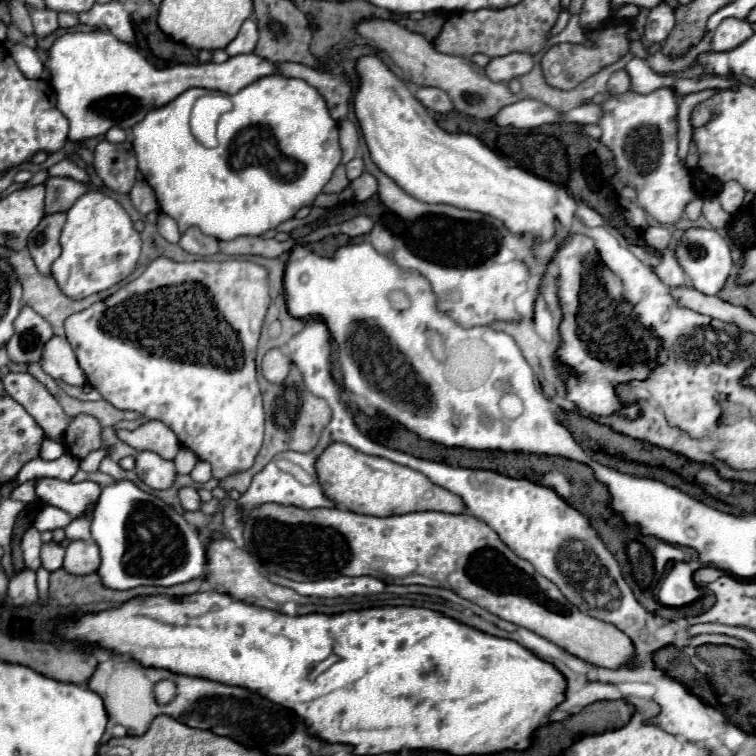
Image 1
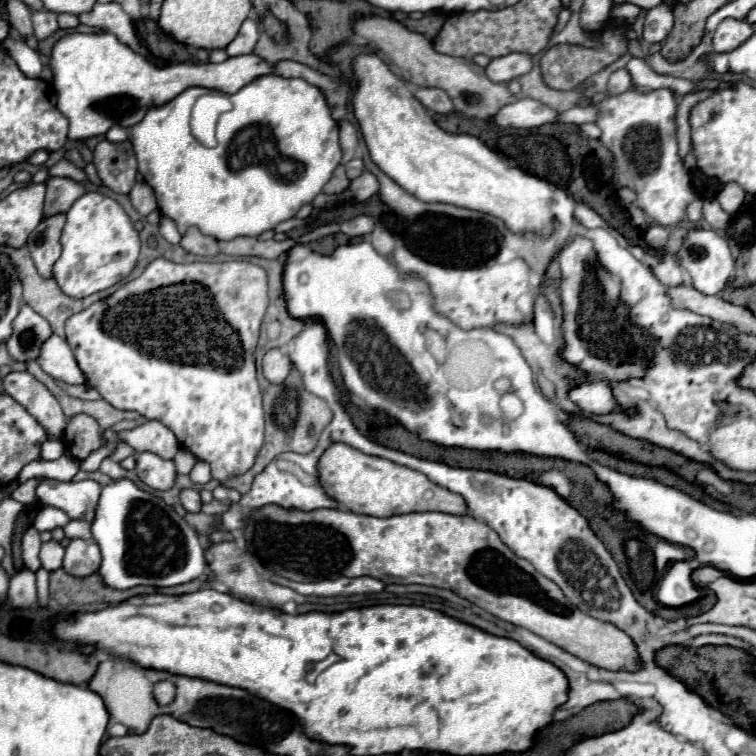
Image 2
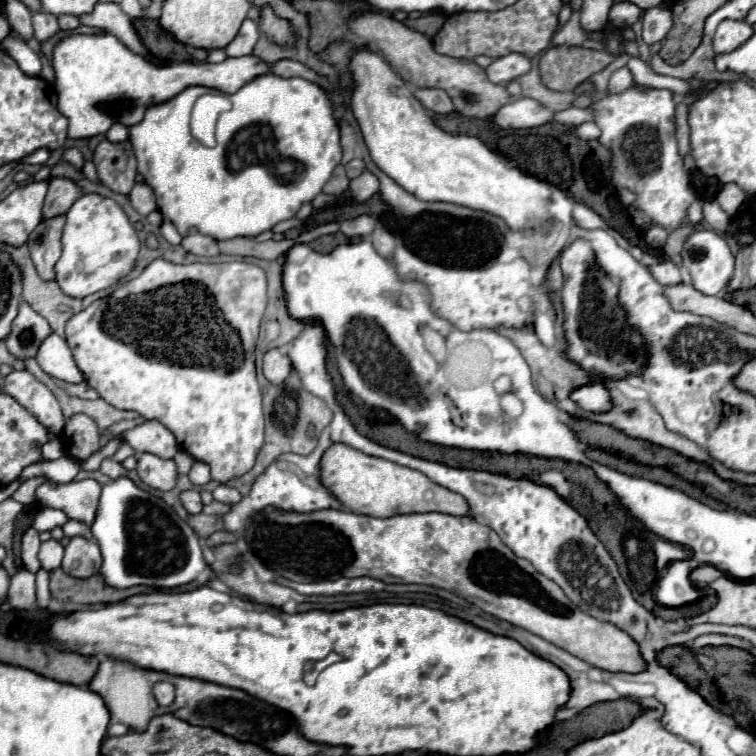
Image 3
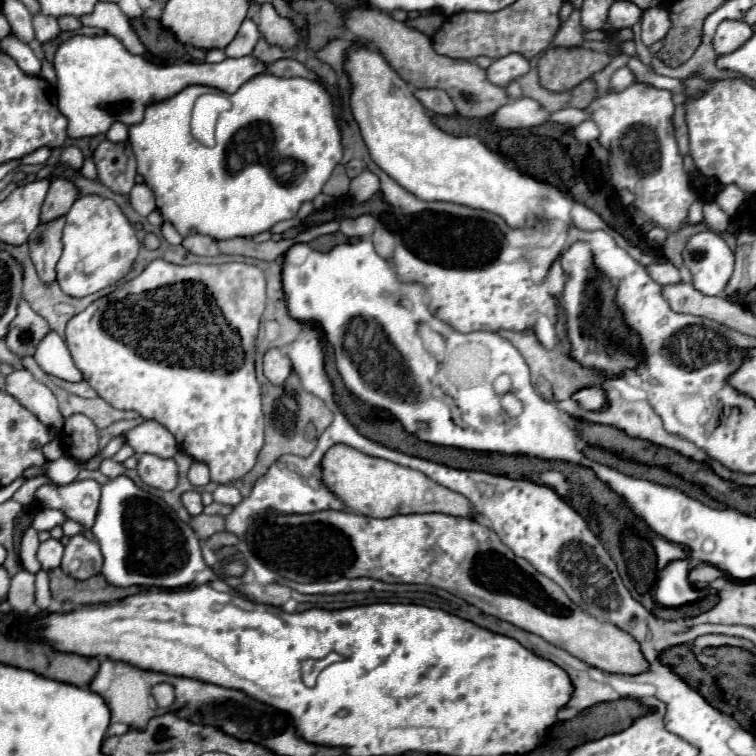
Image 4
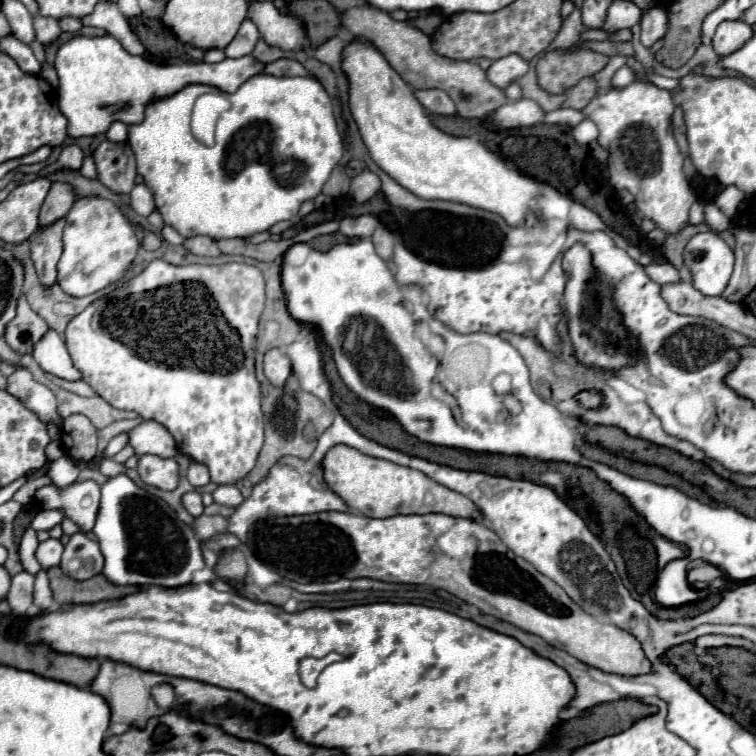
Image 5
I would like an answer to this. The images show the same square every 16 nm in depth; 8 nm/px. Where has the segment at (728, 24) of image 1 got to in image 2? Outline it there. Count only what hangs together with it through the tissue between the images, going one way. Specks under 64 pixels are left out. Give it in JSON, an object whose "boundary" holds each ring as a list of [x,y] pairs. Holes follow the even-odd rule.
{"boundary":[[[728,18],[714,32],[714,40],[712,40],[714,52],[732,52],[742,42],[746,42],[752,34],[754,34],[754,30],[746,20]]]}

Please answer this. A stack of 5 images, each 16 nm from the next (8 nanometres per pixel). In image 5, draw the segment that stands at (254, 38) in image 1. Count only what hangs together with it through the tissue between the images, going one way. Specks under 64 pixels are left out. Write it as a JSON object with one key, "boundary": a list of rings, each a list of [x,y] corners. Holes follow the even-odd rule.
{"boundary":[[[246,18],[246,20],[242,22],[236,38],[224,48],[224,52],[226,52],[228,58],[240,58],[240,56],[252,54],[258,38],[260,38],[260,32],[258,32],[256,24],[254,24],[250,18]]]}

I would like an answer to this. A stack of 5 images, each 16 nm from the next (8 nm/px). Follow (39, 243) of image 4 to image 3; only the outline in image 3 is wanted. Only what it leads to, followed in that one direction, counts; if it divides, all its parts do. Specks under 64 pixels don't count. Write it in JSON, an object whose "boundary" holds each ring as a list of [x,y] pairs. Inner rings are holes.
{"boundary":[[[54,216],[52,220],[42,220],[34,228],[32,236],[28,238],[30,256],[34,260],[34,266],[36,266],[38,274],[44,280],[54,278],[54,264],[62,254],[60,236],[62,236],[64,222],[66,222],[66,216]]]}

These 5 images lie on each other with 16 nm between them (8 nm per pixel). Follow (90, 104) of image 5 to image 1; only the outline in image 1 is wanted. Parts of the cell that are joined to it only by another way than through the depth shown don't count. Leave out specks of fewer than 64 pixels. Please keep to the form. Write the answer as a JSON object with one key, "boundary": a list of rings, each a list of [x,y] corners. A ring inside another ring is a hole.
{"boundary":[[[100,28],[94,32],[66,32],[62,34],[50,48],[48,60],[46,60],[46,70],[50,72],[50,84],[56,90],[58,96],[58,110],[68,118],[70,122],[70,132],[68,138],[72,142],[82,142],[88,138],[98,138],[106,134],[112,126],[120,126],[122,130],[132,128],[138,124],[152,108],[162,108],[168,104],[168,100],[174,100],[180,96],[180,92],[186,92],[188,88],[208,88],[208,90],[220,90],[224,94],[236,94],[244,86],[256,82],[258,78],[270,76],[278,72],[278,64],[272,64],[256,54],[240,54],[230,58],[224,64],[176,64],[168,66],[164,70],[156,70],[156,66],[150,63],[132,44],[118,40],[110,30]]]}

